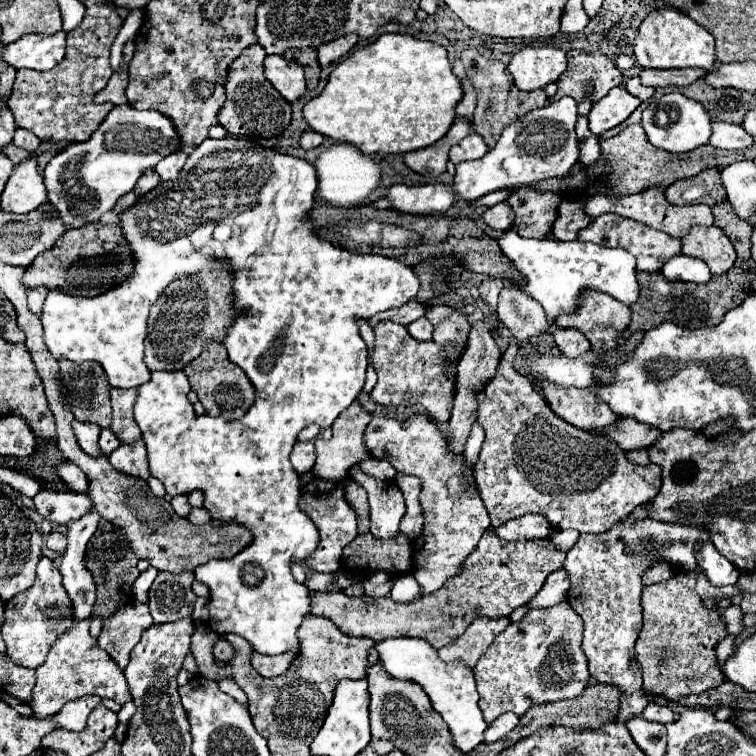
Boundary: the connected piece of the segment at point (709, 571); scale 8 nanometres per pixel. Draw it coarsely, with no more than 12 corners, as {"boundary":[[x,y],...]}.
{"boundary":[[701,542],[697,566],[713,586],[733,586],[739,570],[719,554]]}

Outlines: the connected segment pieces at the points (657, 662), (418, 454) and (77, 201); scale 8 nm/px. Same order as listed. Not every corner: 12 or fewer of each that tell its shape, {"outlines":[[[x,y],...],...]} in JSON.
{"outlines":[[[697,572],[643,590],[643,690],[679,700],[725,682],[717,608]],[[373,416],[371,456],[421,478],[421,594],[489,528],[473,468],[439,424]],[[115,106],[43,170],[71,226],[179,150],[171,118]]]}

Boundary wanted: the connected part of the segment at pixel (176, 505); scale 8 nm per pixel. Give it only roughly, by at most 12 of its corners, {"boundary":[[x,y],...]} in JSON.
{"boundary":[[185,494],[173,496],[171,506],[183,518],[191,512]]}

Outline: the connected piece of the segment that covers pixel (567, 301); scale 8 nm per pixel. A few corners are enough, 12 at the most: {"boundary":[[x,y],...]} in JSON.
{"boundary":[[513,230],[501,248],[550,325],[583,290],[617,298],[635,278],[621,248]]}

